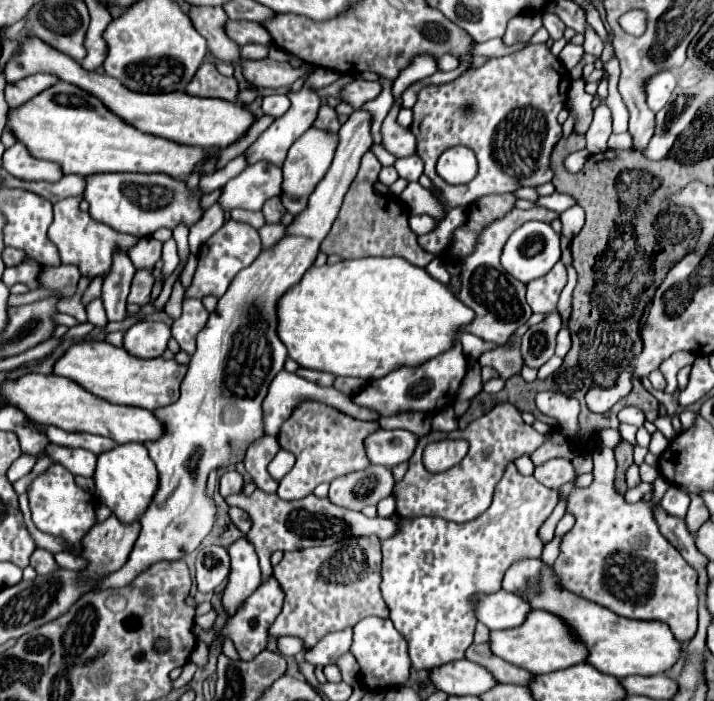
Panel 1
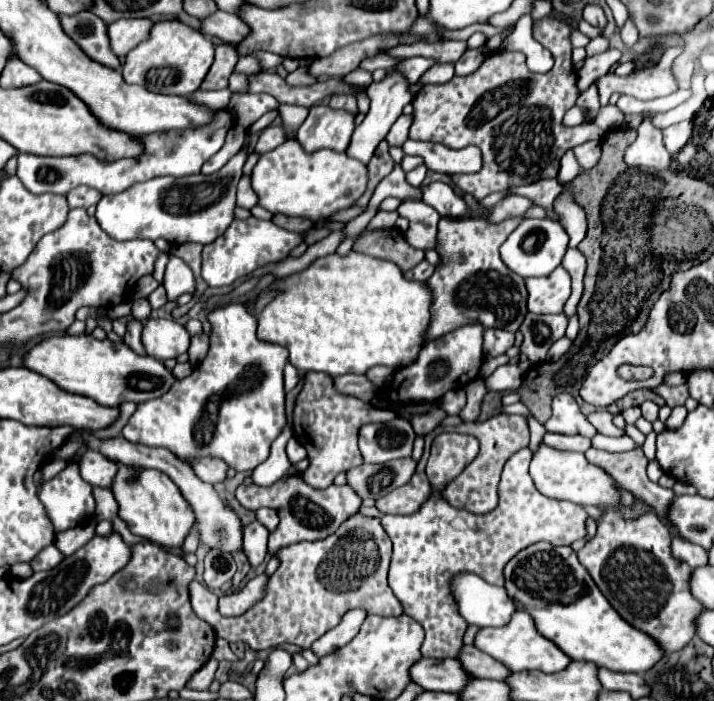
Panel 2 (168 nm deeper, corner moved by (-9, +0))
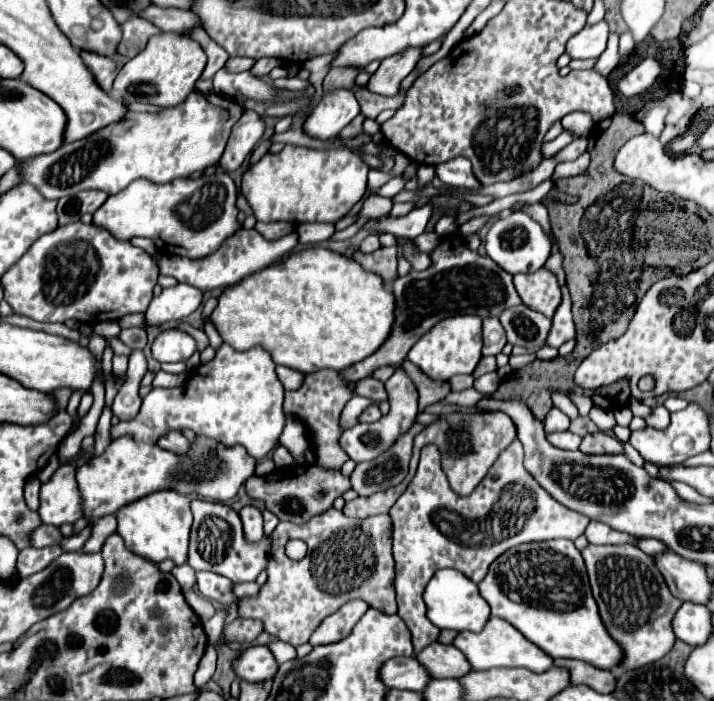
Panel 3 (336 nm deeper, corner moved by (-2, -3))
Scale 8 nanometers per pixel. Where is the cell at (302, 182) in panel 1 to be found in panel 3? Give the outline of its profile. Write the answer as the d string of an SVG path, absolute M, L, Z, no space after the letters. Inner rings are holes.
M340 89L334 93L326 93L318 107L304 123L304 131L308 137L328 141L340 135L340 131L360 113L360 105L352 91Z

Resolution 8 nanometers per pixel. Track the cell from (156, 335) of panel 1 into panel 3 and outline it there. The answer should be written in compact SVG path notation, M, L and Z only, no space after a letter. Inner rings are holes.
M168 329L162 331L154 343L152 343L152 357L160 363L176 363L176 361L186 361L196 349L196 341L180 331L180 329Z

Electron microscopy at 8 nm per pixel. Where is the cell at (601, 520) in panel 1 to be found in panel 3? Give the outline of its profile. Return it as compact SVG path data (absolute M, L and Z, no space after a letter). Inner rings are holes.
M636 543L588 545L582 549L582 557L588 569L592 595L600 607L600 617L608 633L626 653L626 661L620 667L634 669L662 659L676 643L672 619L682 601L670 593L654 557L646 555Z

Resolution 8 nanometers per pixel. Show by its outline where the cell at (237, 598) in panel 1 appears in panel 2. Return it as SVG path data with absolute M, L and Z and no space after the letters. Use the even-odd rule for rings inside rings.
M253 520L243 528L243 552L251 566L259 566L267 554L267 536L269 530L259 522Z

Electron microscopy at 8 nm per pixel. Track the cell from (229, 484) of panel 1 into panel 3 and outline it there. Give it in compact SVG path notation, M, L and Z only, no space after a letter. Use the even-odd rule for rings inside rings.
M168 433L166 437L162 437L162 441L158 441L158 445L176 455L188 455L188 451L192 447L190 441L182 433Z

